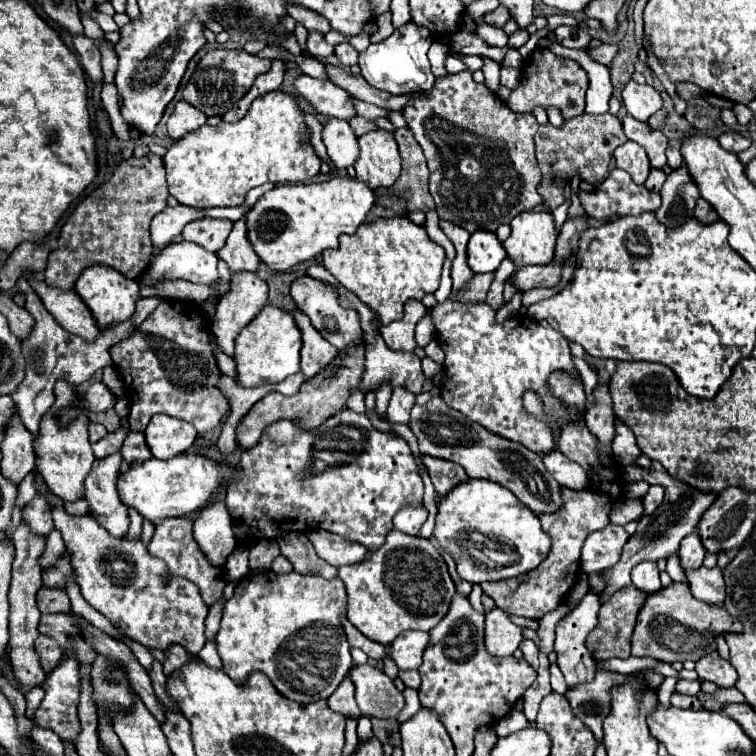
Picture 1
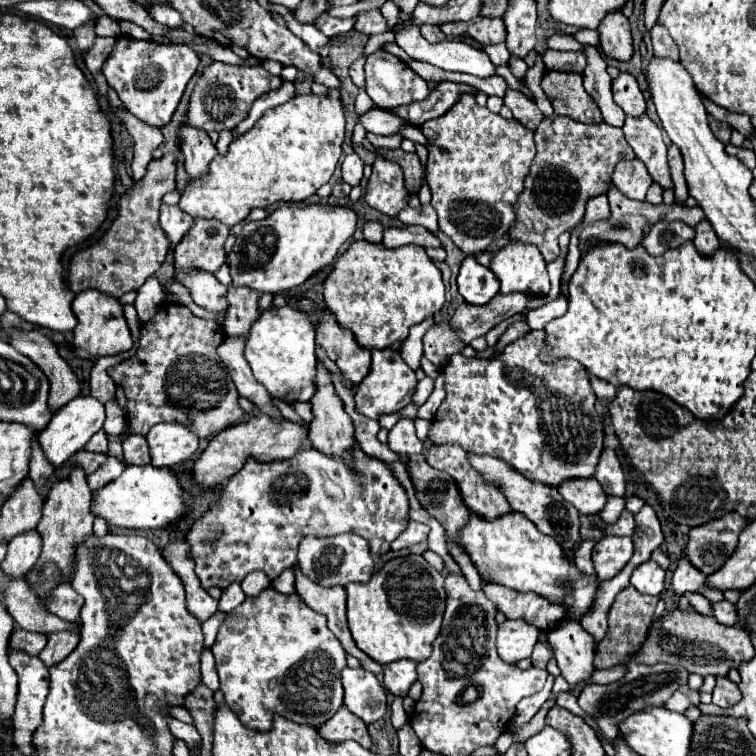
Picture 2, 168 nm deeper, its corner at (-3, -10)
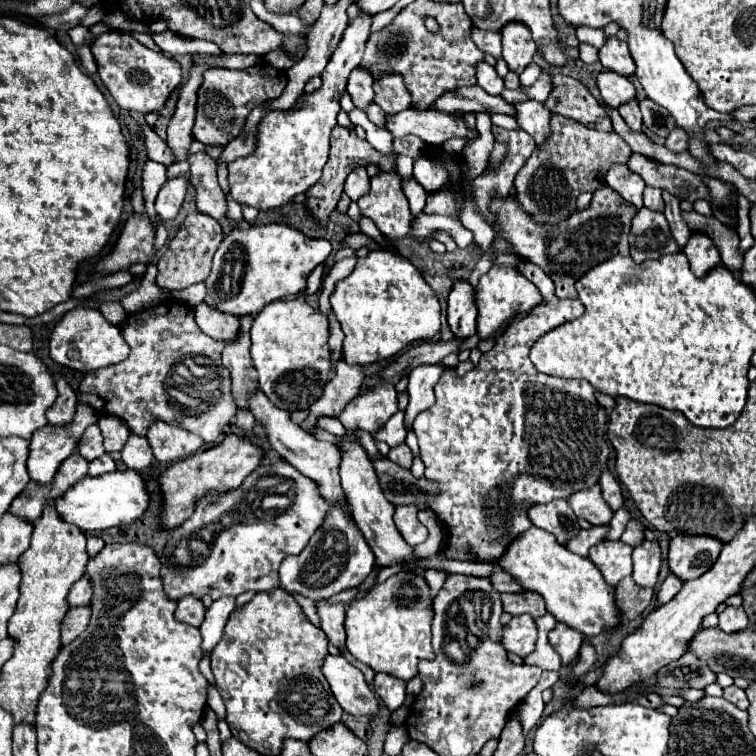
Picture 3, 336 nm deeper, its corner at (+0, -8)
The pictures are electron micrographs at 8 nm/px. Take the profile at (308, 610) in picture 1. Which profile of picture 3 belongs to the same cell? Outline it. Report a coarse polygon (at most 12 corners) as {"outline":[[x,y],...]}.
{"outline":[[282,588],[212,650],[232,736],[278,754],[344,712],[326,634]]}

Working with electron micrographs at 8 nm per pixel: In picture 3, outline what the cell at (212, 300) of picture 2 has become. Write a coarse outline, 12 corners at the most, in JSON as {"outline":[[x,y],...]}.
{"outline":[[206,302],[194,306],[196,324],[216,340],[234,340],[238,318]]}

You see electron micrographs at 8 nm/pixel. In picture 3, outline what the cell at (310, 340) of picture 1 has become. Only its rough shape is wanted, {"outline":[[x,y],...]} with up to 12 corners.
{"outline":[[336,438],[352,518],[378,566],[414,560],[360,442]]}

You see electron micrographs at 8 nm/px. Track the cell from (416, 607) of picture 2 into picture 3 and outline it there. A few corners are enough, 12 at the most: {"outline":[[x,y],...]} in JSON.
{"outline":[[400,570],[346,606],[346,648],[410,680],[430,646],[426,578]]}

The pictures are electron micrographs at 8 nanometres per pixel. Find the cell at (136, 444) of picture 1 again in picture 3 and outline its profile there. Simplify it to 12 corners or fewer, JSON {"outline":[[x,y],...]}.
{"outline":[[130,434],[120,454],[132,470],[154,460],[148,440]]}

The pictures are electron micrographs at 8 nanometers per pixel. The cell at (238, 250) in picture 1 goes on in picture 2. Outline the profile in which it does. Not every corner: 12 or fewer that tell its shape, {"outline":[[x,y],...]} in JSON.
{"outline":[[229,286],[223,332],[247,336],[259,318],[259,294]]}

